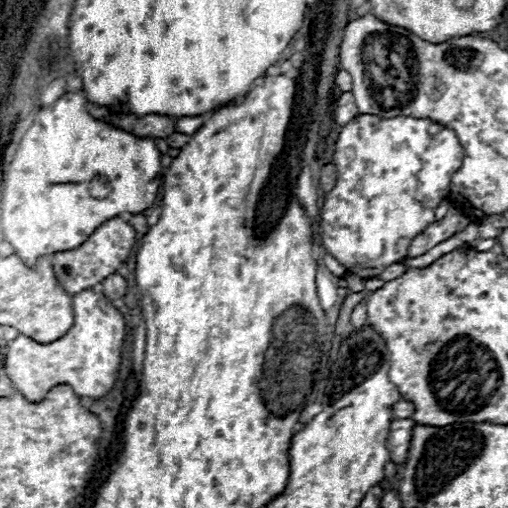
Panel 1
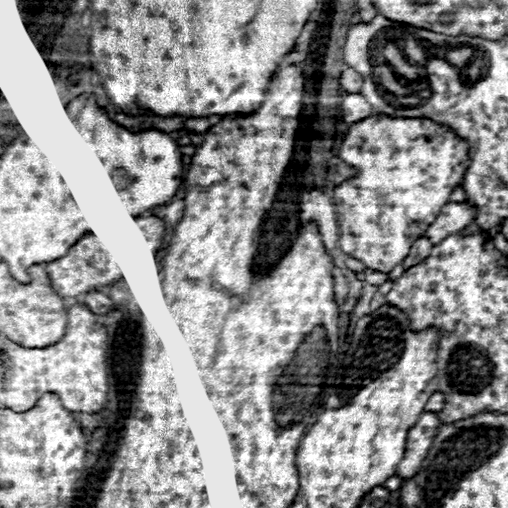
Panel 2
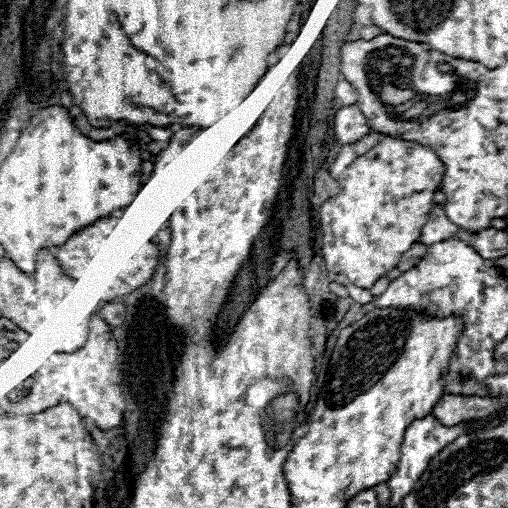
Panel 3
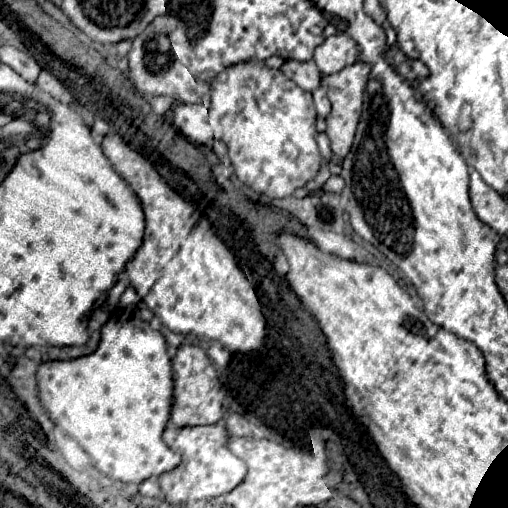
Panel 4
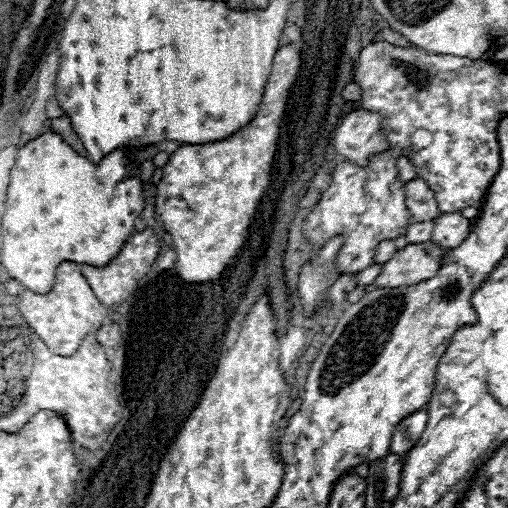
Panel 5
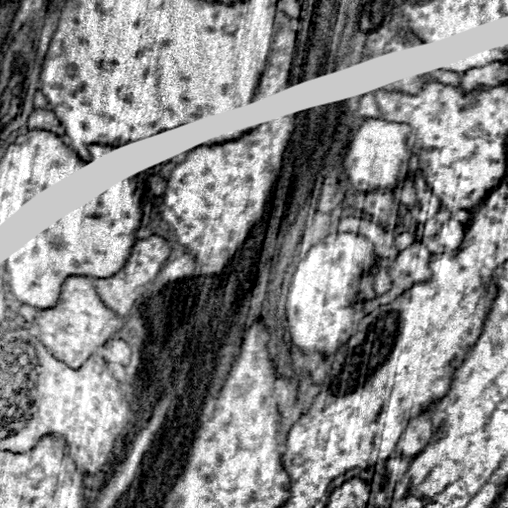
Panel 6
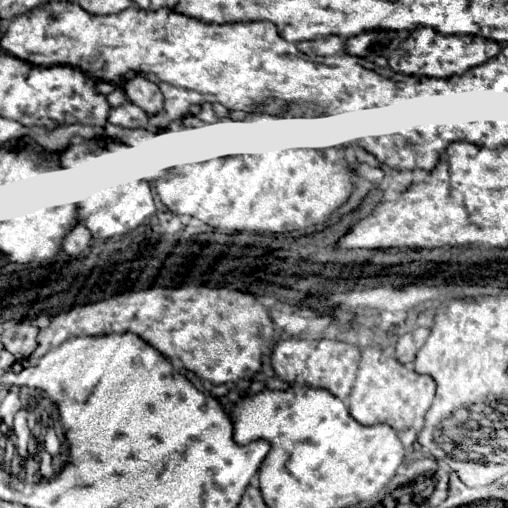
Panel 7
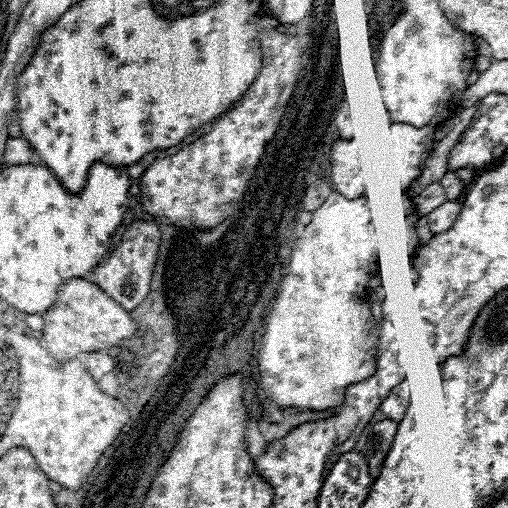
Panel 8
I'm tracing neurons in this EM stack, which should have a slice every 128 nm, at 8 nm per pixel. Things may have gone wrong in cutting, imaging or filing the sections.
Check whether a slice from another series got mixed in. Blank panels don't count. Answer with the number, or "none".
none

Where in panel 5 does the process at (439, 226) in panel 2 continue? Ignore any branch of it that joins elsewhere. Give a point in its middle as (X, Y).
(423, 206)

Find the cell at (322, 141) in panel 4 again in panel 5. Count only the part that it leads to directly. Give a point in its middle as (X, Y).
(387, 250)

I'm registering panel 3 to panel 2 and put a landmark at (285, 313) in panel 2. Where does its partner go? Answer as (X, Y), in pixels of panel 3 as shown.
(268, 329)

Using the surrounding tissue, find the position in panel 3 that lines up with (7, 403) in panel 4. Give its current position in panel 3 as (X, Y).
(2, 105)

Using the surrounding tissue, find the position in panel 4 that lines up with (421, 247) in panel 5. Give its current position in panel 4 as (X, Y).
(329, 96)

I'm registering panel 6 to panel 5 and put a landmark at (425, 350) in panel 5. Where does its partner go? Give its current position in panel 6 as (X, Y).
(430, 361)

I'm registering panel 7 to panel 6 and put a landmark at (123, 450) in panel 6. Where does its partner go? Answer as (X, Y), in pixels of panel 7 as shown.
(481, 305)

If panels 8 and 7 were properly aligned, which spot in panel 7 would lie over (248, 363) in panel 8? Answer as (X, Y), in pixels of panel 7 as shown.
(355, 226)

